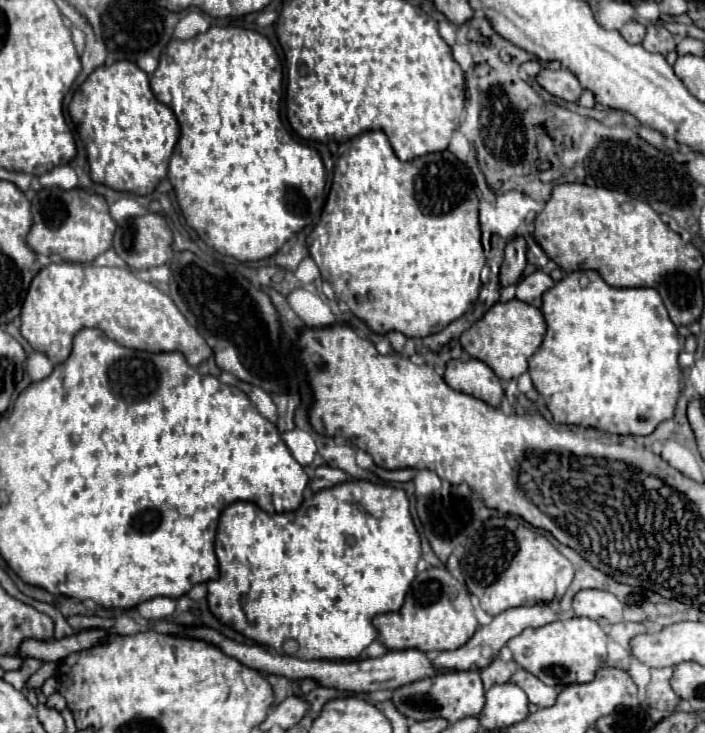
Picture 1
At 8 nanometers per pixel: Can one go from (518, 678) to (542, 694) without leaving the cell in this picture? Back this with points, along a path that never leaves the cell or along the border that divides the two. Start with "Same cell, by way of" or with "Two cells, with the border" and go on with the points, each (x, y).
Same cell, by way of (540, 694)

